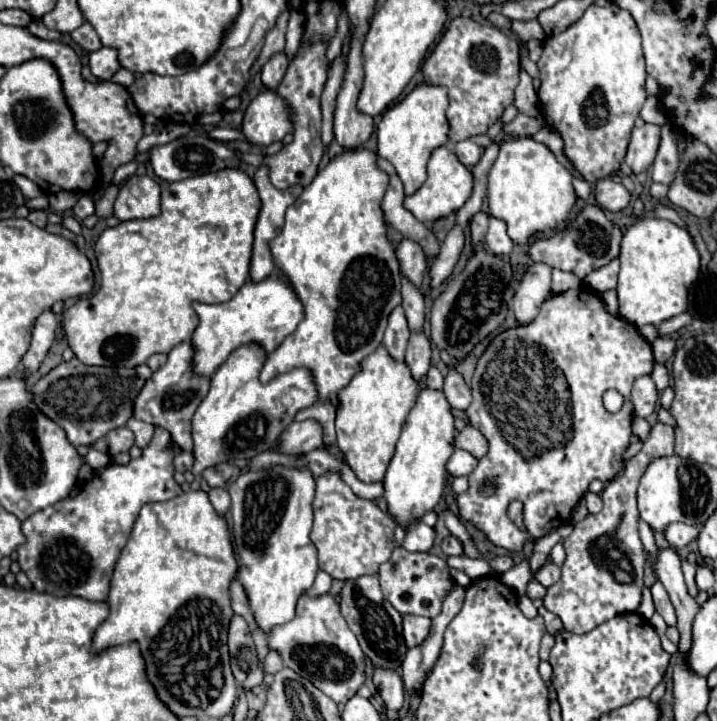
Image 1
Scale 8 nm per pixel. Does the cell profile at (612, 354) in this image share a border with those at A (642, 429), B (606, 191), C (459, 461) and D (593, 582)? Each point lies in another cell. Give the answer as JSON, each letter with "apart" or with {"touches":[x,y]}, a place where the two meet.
{"A":{"touches":[631,425]},"B":"apart","C":{"touches":[473,469]},"D":{"touches":[616,474]}}

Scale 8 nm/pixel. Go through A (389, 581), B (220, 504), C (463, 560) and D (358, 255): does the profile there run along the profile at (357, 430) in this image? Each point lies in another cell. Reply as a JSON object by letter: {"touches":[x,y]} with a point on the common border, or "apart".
{"A":"apart","B":"apart","C":"apart","D":{"touches":[353,374]}}

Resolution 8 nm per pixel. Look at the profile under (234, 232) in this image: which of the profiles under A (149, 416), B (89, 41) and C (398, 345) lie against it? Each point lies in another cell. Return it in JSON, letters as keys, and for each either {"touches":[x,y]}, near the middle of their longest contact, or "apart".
{"A":{"touches":[177,344]},"B":"apart","C":"apart"}

